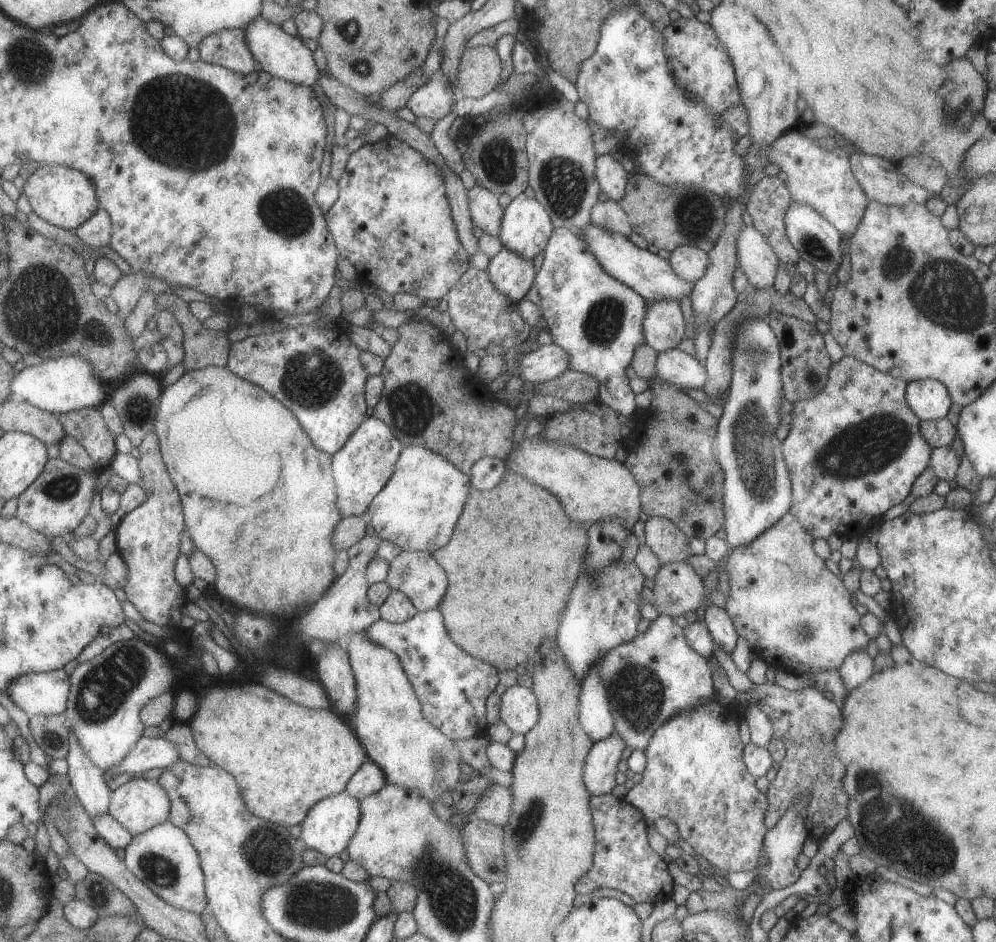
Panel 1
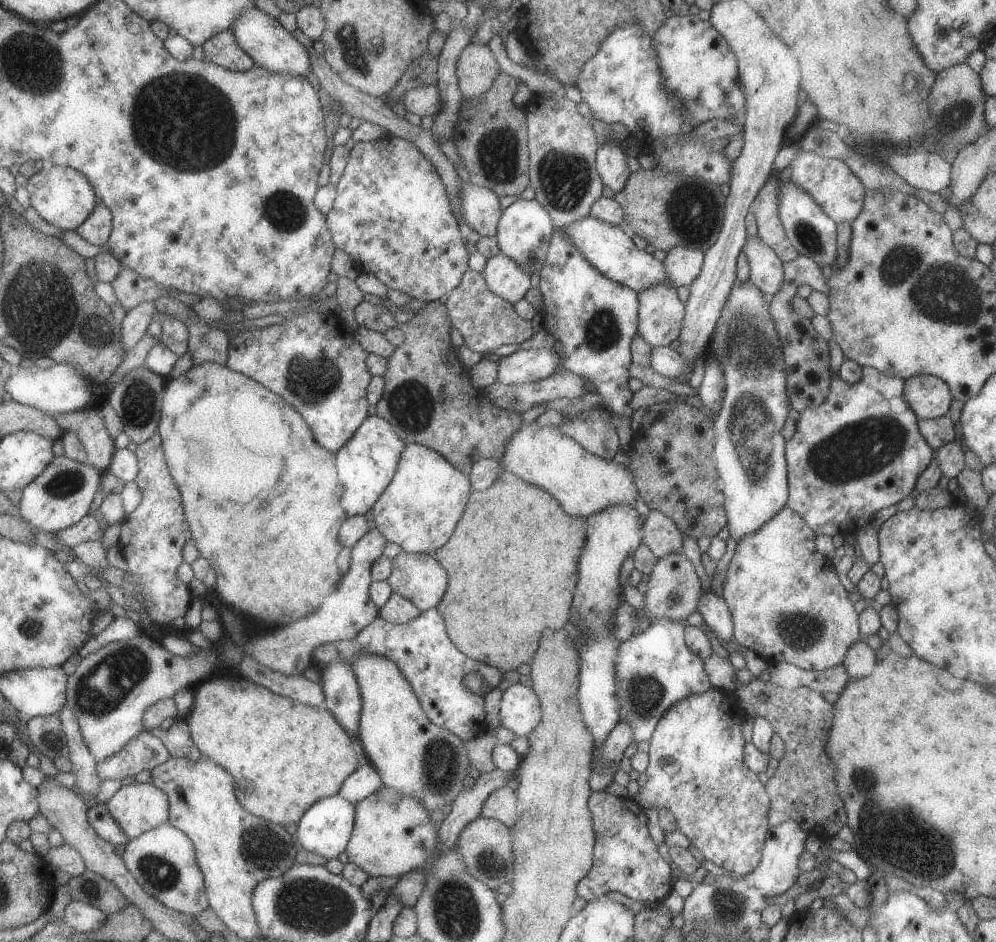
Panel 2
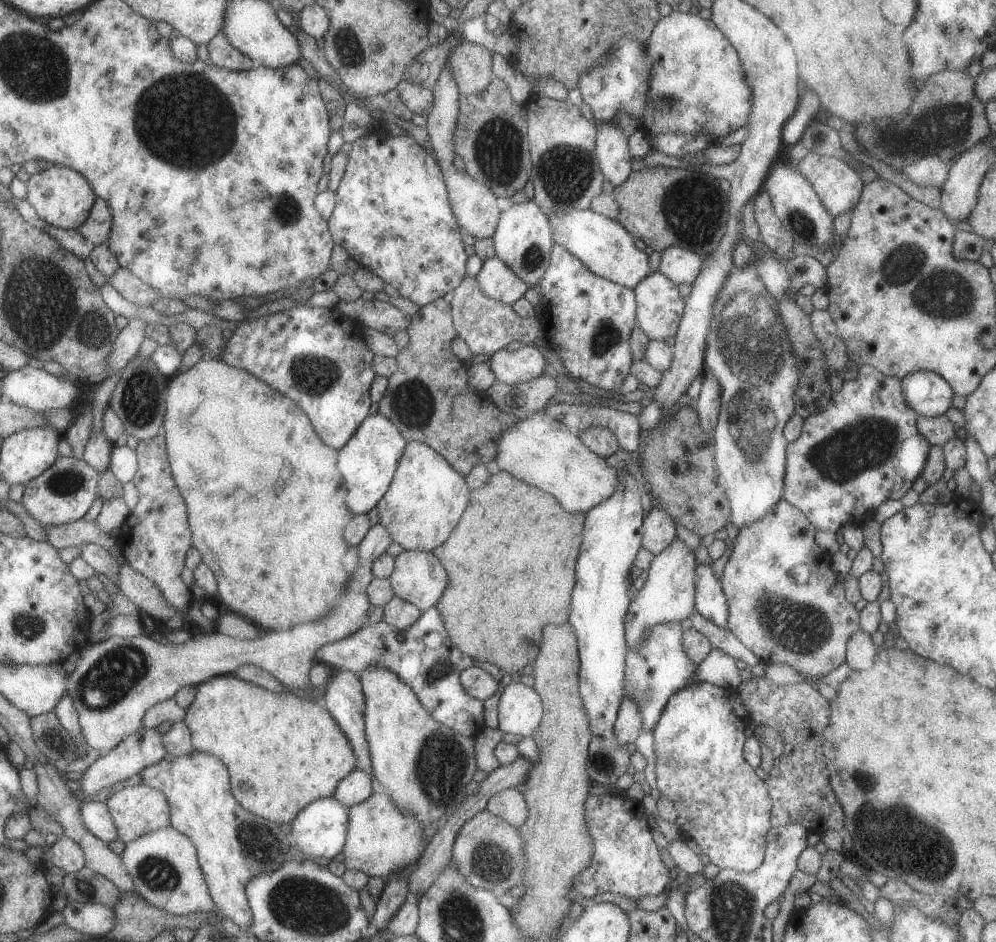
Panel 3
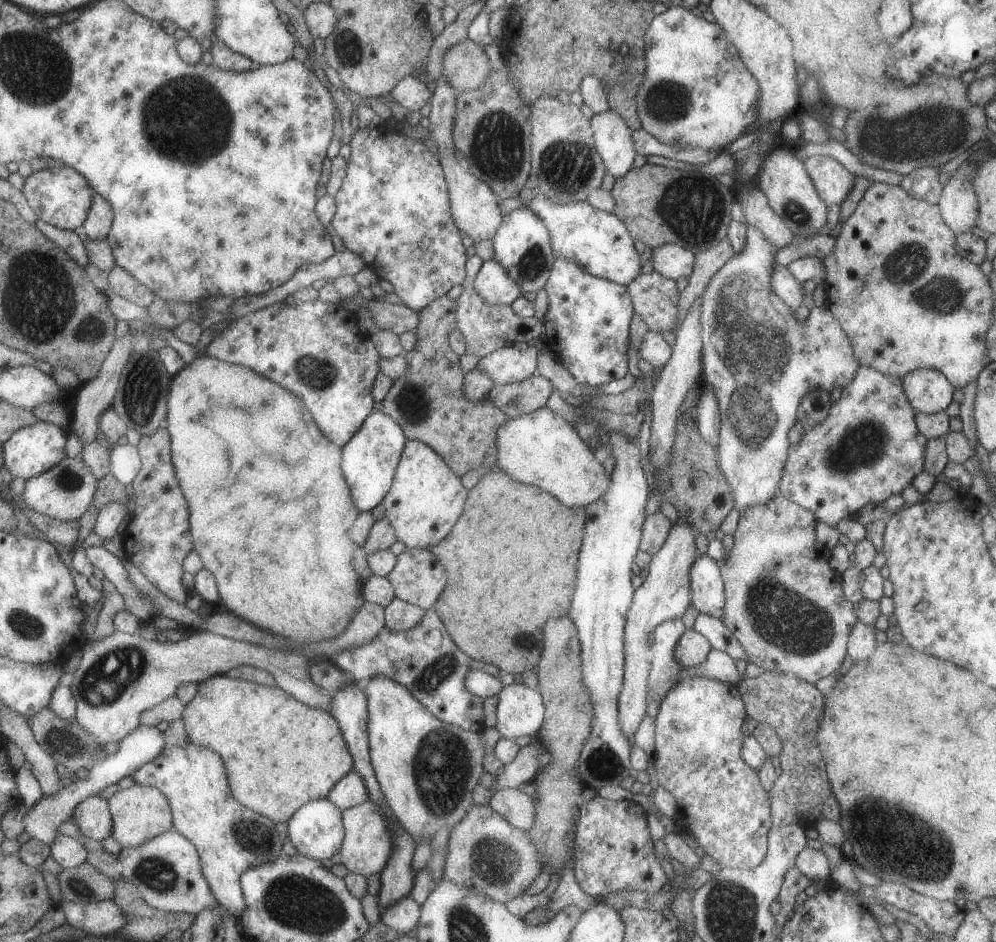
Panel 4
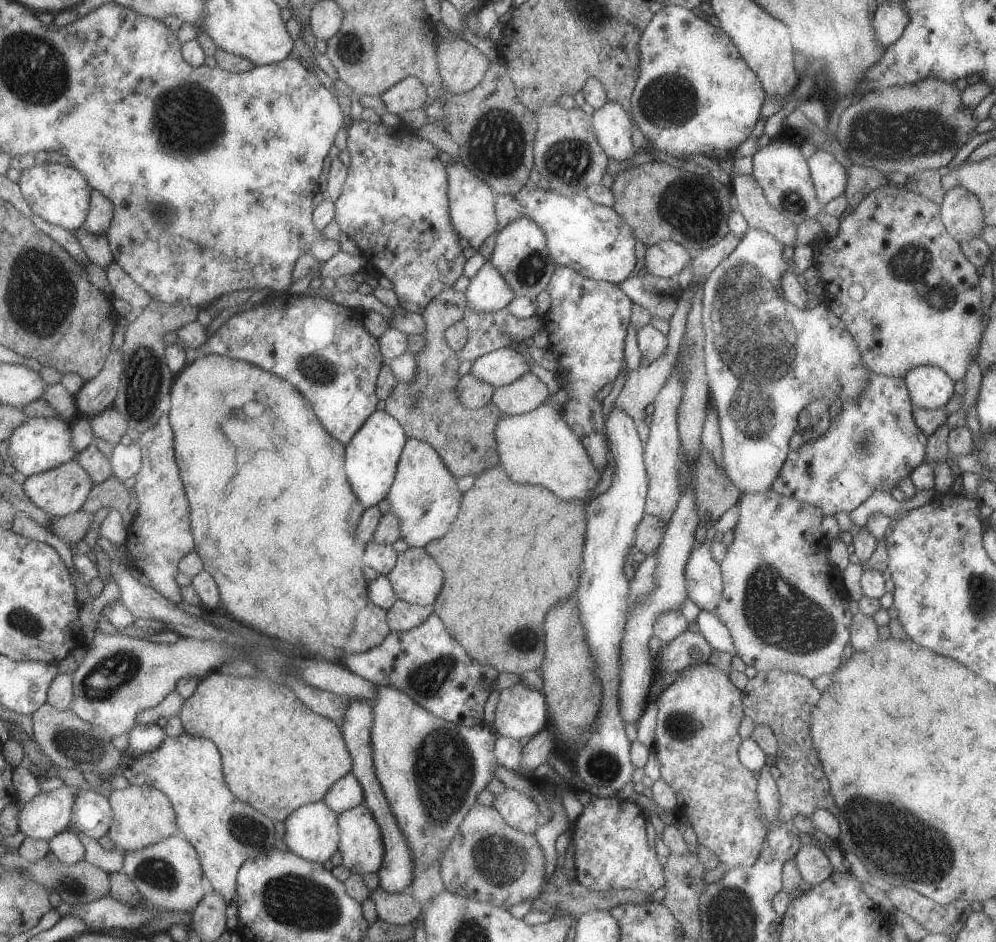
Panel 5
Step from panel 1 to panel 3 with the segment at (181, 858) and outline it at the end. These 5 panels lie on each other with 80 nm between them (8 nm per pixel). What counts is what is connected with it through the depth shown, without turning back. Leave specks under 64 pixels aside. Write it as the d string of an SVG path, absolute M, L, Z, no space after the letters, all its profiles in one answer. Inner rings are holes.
M170 825L125 844L120 859L123 870L132 878L134 890L151 906L174 915L189 913L219 915L208 893L195 845Z

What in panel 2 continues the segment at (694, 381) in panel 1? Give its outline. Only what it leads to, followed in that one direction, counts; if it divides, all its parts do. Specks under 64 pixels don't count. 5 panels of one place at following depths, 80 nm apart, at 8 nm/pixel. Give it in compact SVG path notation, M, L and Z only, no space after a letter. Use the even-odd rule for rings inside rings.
M668 345L660 347L652 347L650 352L649 366L652 370L673 380L689 380L691 369L688 363L680 358L676 350Z

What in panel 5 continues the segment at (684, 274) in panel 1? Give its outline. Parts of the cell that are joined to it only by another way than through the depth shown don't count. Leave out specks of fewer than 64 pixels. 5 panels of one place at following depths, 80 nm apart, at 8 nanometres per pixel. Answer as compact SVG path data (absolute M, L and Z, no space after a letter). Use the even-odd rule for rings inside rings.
M659 241L647 246L644 267L650 275L674 278L685 265L689 265L692 255L676 242Z

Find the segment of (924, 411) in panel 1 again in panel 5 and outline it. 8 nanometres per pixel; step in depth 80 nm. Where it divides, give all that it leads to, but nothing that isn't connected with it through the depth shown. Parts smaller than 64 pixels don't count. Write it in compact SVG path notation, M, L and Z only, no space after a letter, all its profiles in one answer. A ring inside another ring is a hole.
M914 366L904 374L903 380L915 407L924 409L944 407L954 393L954 380L937 366Z

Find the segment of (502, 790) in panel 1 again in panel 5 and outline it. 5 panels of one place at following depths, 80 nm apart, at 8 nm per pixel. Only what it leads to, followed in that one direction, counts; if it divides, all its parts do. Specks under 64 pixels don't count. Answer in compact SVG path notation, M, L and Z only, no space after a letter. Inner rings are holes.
M510 788L495 796L492 807L507 826L524 833L533 834L542 822L537 805L529 797Z

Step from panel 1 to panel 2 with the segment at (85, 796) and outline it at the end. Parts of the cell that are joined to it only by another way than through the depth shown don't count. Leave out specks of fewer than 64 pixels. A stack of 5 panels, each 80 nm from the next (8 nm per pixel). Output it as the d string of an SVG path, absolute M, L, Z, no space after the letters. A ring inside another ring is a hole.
M67 703L59 714L65 732L68 734L72 772L77 778L77 786L85 794L93 796L101 781L96 775L96 760L89 752L88 742L84 739L80 722L73 706Z

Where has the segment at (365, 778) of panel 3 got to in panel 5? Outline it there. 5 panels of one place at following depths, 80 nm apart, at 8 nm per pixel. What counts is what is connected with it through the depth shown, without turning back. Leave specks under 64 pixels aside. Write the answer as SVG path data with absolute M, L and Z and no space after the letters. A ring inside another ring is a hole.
M350 772L331 784L321 801L336 815L364 802L362 788Z

